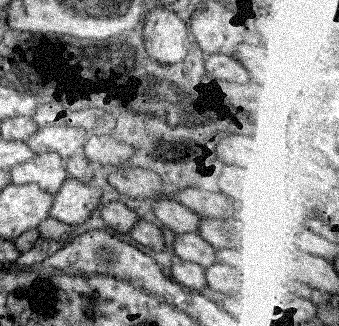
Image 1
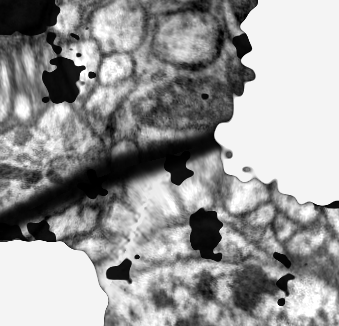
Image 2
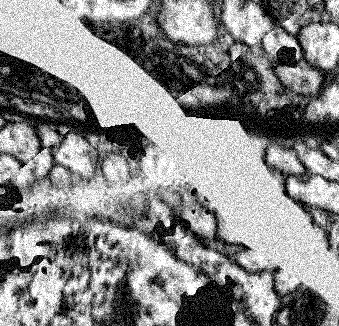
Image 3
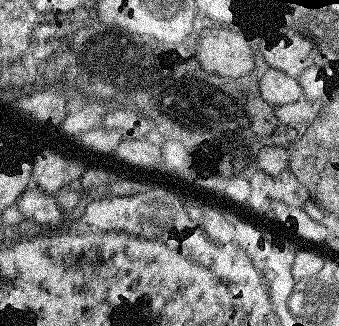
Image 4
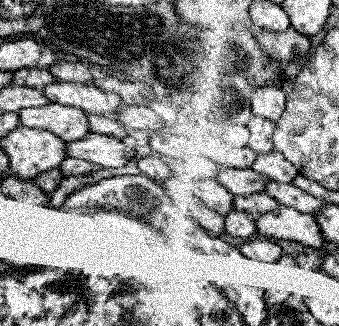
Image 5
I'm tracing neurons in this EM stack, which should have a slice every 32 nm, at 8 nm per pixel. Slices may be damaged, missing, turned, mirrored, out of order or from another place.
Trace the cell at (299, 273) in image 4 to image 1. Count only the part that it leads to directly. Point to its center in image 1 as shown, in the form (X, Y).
(302, 312)

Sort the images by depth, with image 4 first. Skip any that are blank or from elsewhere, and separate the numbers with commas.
4, 3, 5, 2, 1

